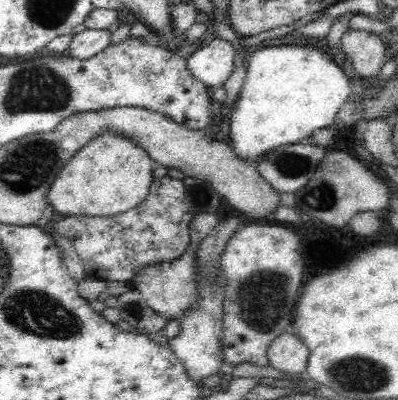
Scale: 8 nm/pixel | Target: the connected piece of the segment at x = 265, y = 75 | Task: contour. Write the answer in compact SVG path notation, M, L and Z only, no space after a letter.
M266 43L249 59L245 79L230 112L228 145L240 160L258 164L280 147L305 143L316 129L336 123L334 117L344 101L349 99L351 87L347 76L324 52L316 48L275 47L272 43Z

